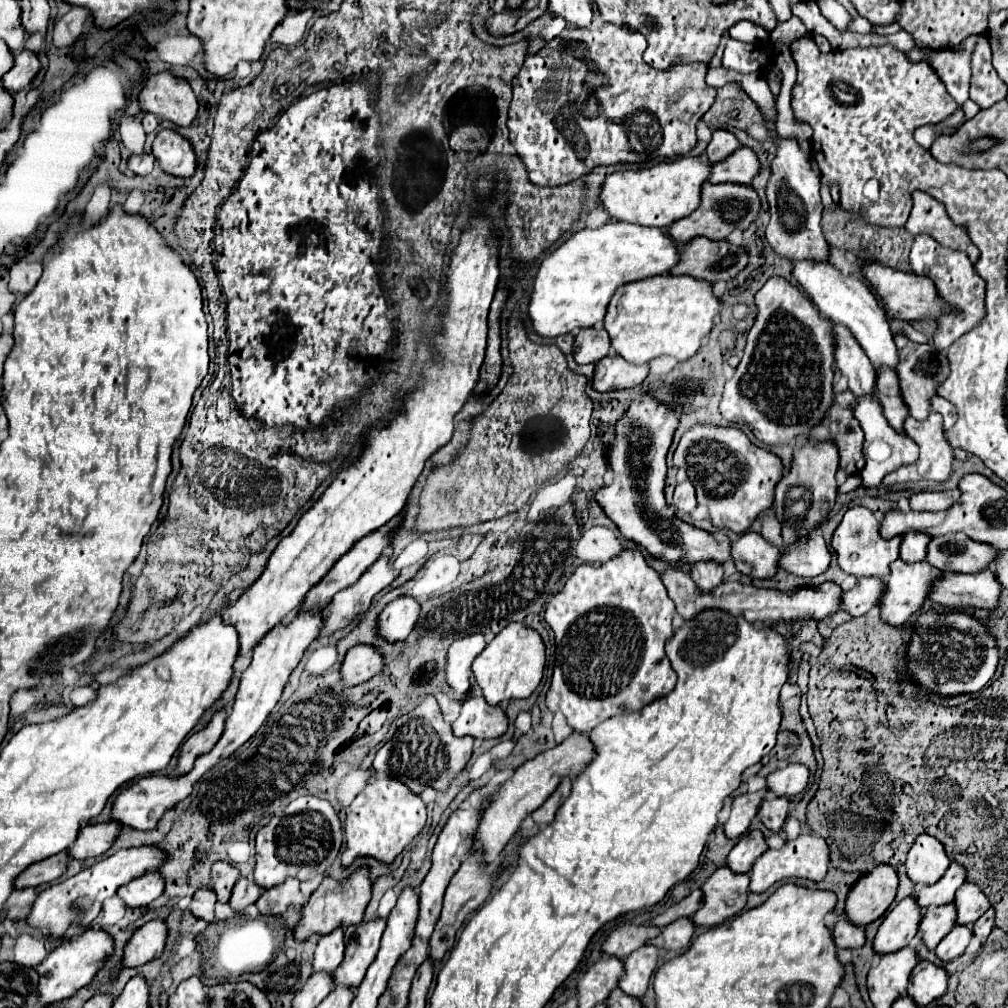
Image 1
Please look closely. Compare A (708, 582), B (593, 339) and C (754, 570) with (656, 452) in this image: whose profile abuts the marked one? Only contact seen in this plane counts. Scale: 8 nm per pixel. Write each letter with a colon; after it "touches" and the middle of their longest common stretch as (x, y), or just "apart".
A: touches (705, 560)
B: apart
C: touches (729, 549)

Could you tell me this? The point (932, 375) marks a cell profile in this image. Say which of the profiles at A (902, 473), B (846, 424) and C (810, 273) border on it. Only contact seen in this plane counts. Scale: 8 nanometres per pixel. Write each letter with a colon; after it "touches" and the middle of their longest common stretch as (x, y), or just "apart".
A: touches (918, 419)
B: apart
C: touches (896, 350)

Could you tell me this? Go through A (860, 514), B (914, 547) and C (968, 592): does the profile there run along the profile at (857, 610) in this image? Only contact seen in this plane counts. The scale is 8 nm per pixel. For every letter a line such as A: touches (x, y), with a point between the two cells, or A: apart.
A: touches (870, 576)
B: apart
C: apart

